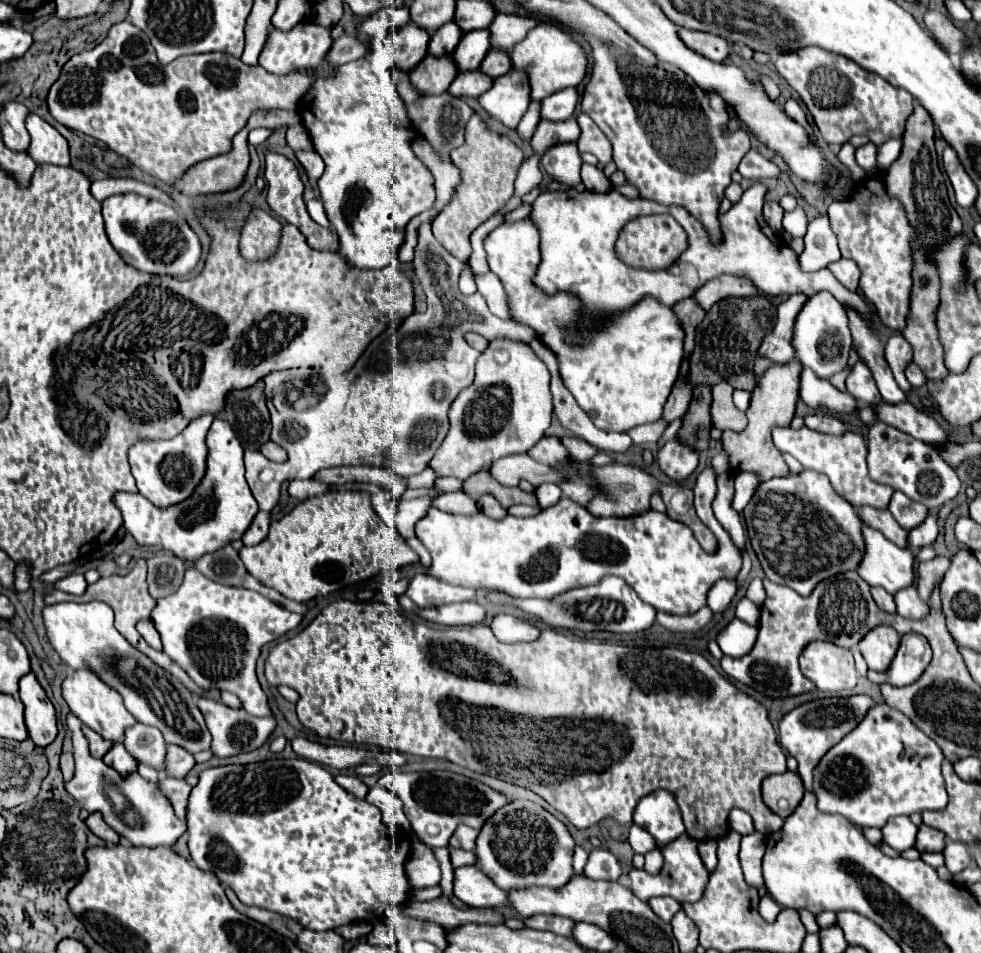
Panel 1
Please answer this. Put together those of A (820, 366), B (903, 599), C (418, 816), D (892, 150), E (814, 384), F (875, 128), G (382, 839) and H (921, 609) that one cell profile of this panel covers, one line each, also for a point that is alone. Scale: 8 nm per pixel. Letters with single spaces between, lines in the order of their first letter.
A
B H
C
D
E
F
G

